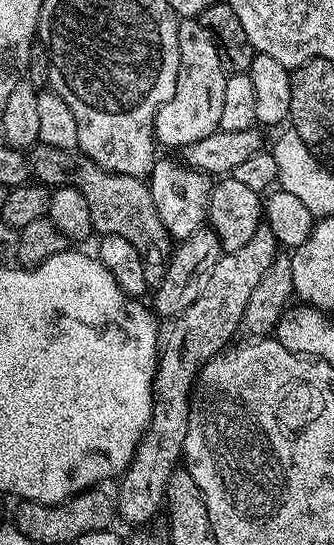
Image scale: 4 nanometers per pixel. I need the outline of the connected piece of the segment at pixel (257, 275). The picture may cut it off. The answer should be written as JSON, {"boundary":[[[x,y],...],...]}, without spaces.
{"boundary":[[[265,223],[260,224],[257,232],[253,233],[248,244],[241,245],[237,250],[224,252],[213,269],[203,282],[201,293],[197,293],[197,301],[189,305],[181,314],[176,315],[170,324],[171,332],[166,332],[161,343],[159,362],[155,364],[155,380],[151,396],[153,405],[151,406],[151,420],[147,426],[147,432],[139,442],[139,447],[135,450],[135,456],[131,458],[131,463],[127,470],[123,472],[118,480],[119,495],[114,496],[115,510],[120,520],[127,523],[147,523],[155,514],[160,514],[165,503],[169,477],[180,466],[183,457],[183,446],[185,445],[185,429],[189,429],[189,409],[191,408],[191,393],[196,379],[199,377],[199,370],[207,362],[215,358],[228,346],[227,343],[235,335],[235,330],[240,330],[245,305],[249,305],[249,297],[253,297],[253,289],[257,289],[257,284],[279,254],[279,246],[272,230]]]}

